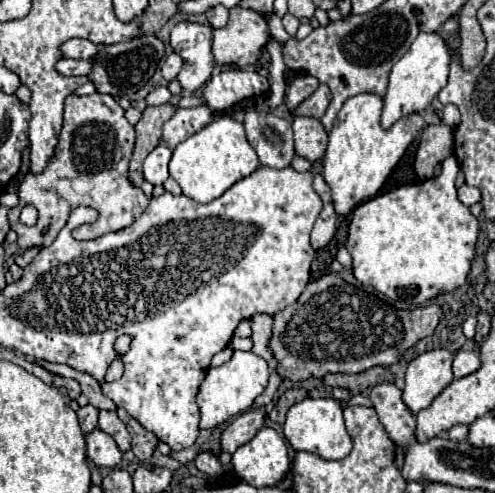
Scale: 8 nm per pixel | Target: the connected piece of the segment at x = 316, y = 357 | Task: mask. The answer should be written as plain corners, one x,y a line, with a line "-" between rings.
330,273
312,281
296,303
276,313
268,349
278,361
276,373
282,379
306,381
322,379
326,373
362,373
376,365
390,367
398,363
406,349
430,337
442,319
440,305
394,309
376,295

